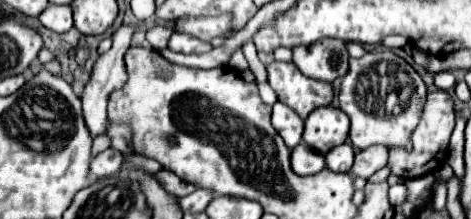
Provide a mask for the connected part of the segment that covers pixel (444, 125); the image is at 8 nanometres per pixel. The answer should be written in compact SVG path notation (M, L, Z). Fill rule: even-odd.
M436 89L429 92L424 104L423 113L419 125L413 129L411 135L411 145L413 151L407 153L405 149L389 149L389 167L391 173L403 179L415 179L415 177L423 177L429 171L435 171L437 167L441 167L447 161L447 151L449 151L449 139L451 139L451 131L455 127L455 109L454 101L451 96L443 90Z

